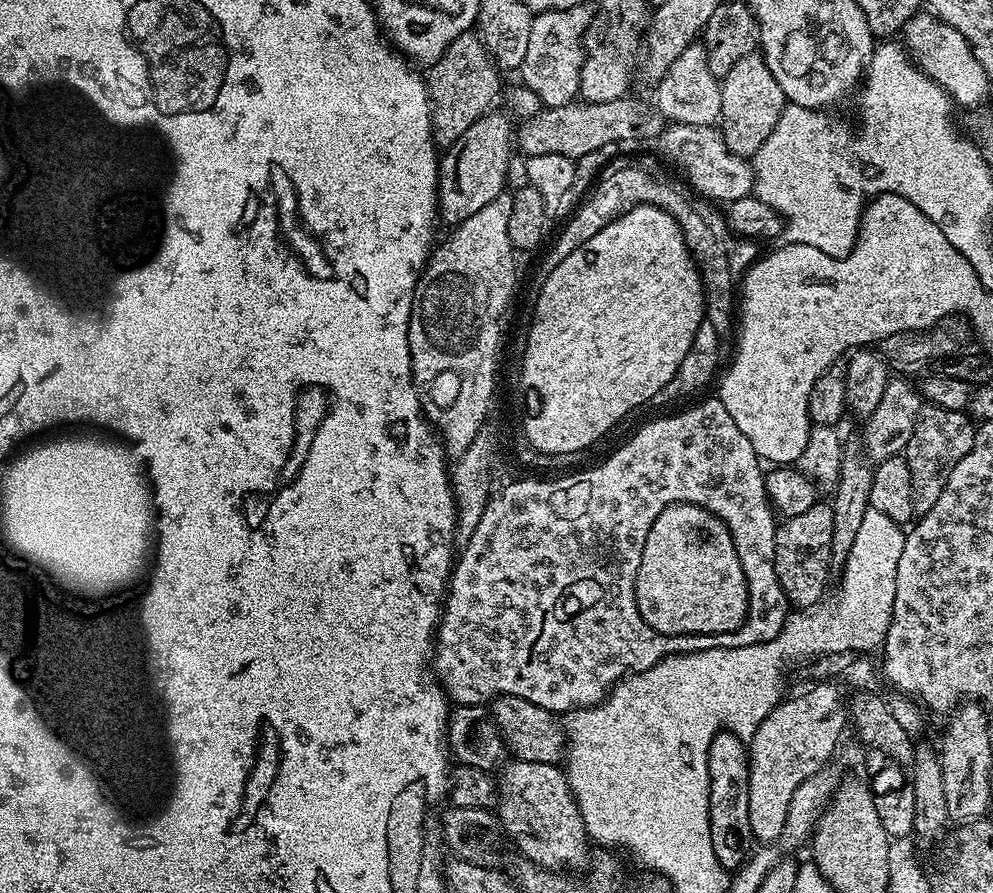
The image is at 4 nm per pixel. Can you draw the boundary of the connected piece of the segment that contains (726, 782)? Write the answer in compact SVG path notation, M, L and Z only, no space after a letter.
M721 730L710 742L708 751L710 774L710 846L714 846L714 858L724 869L735 870L749 859L754 848L750 830L750 774L748 773L748 750L739 736Z

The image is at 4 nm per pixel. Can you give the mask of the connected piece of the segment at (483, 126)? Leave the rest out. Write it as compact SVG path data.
M489 110L462 134L453 144L447 145L446 151L440 156L440 187L436 190L436 203L438 205L438 216L448 226L455 226L461 220L470 218L470 214L478 214L482 206L490 206L494 198L505 191L508 180L508 167L512 164L512 152L514 153L514 124L511 124L502 113L497 110Z

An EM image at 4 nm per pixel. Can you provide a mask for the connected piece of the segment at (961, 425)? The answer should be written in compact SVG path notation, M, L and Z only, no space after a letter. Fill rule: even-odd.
M931 406L921 407L920 417L914 426L914 434L910 434L910 442L902 453L904 461L910 466L910 486L914 486L914 513L928 512L930 506L938 502L938 494L942 494L954 466L958 466L958 462L962 462L962 458L970 454L970 446L974 446L976 441L976 430L977 425L967 411L955 412Z

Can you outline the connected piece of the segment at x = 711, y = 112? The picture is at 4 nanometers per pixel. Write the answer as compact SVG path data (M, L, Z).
M697 42L678 54L676 61L655 85L657 96L654 104L665 121L686 126L713 126L719 121L722 110L720 85L718 77L710 74L703 43Z

